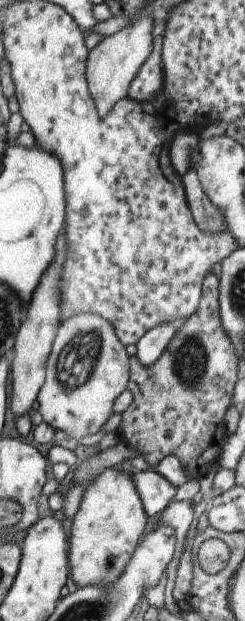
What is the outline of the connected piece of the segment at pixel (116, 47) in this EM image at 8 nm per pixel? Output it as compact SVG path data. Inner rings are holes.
M143 16L127 24L117 33L104 36L103 40L88 51L84 78L100 118L119 109L123 99L127 97L129 83L149 55L151 42L152 19L149 16Z

